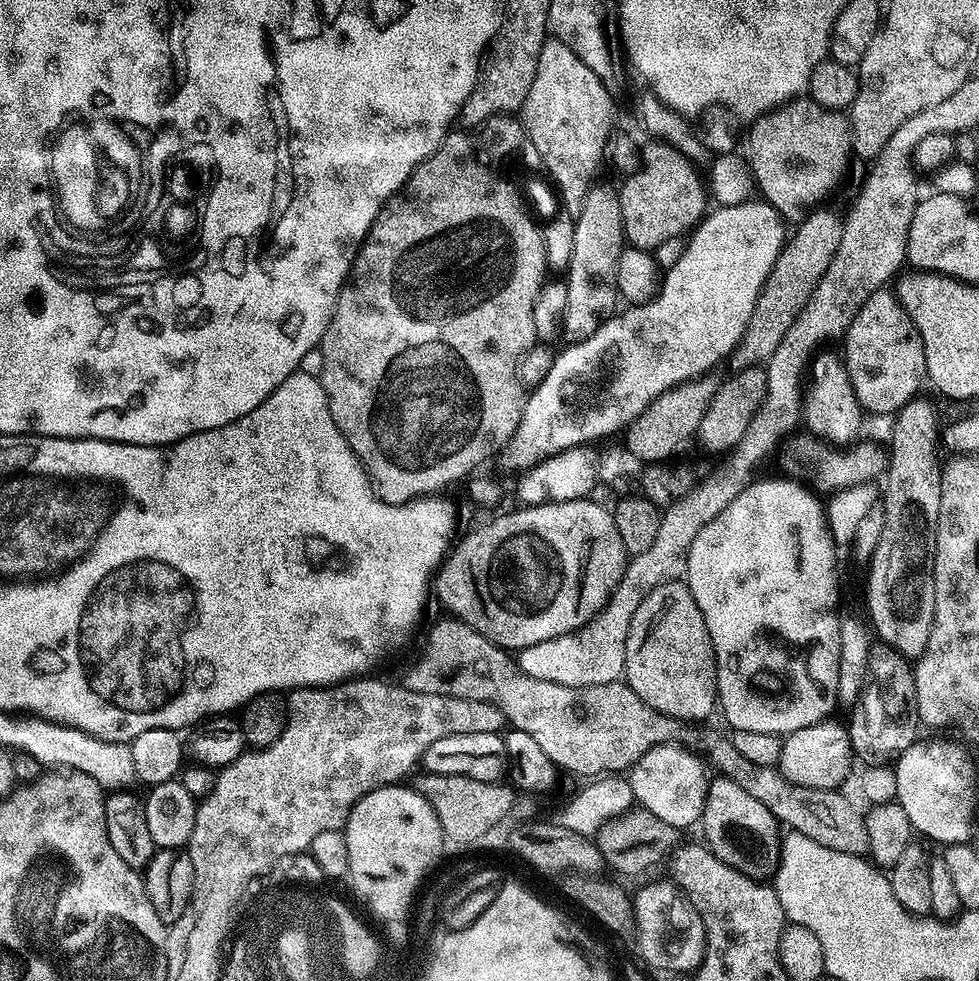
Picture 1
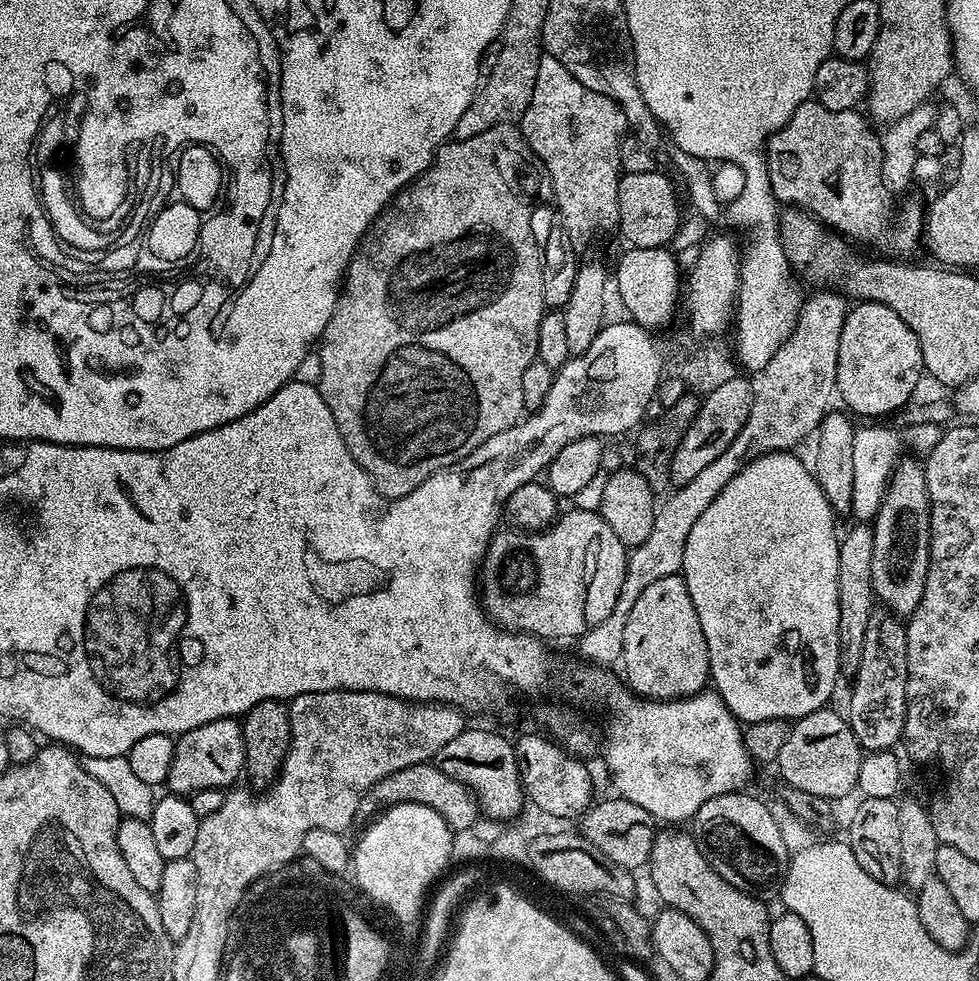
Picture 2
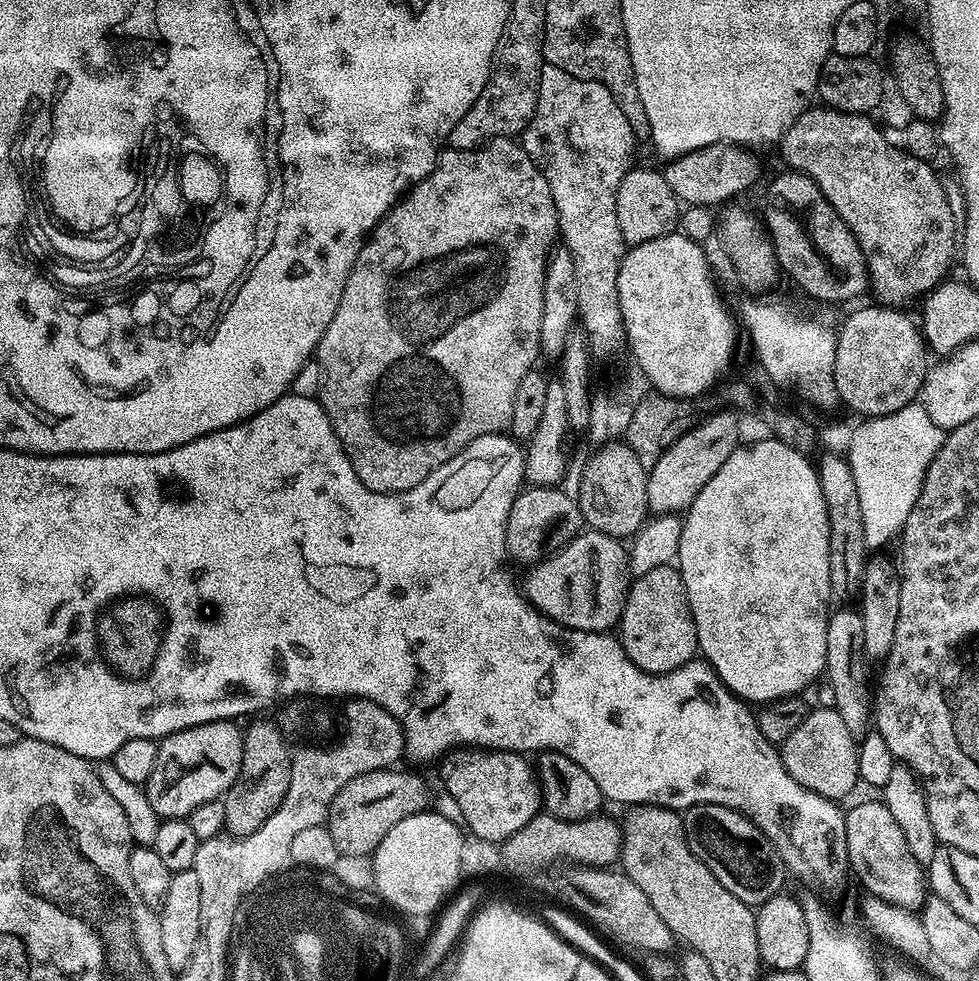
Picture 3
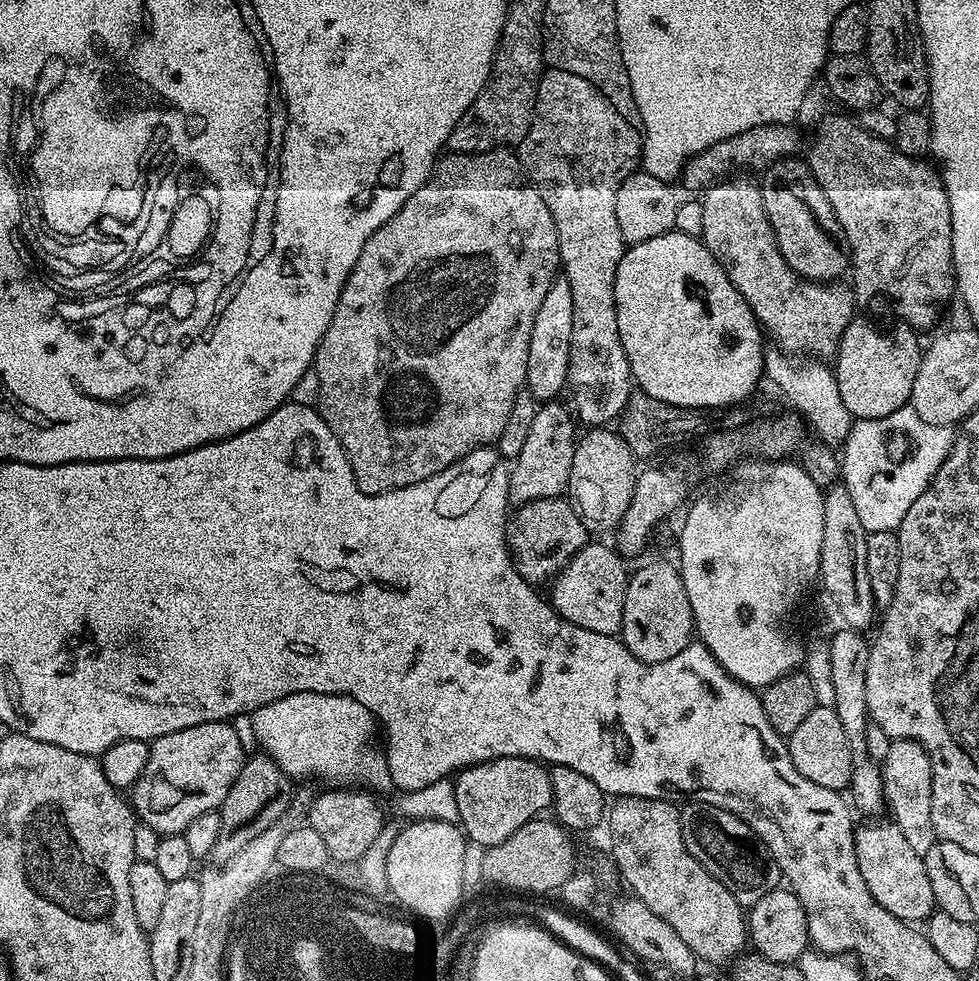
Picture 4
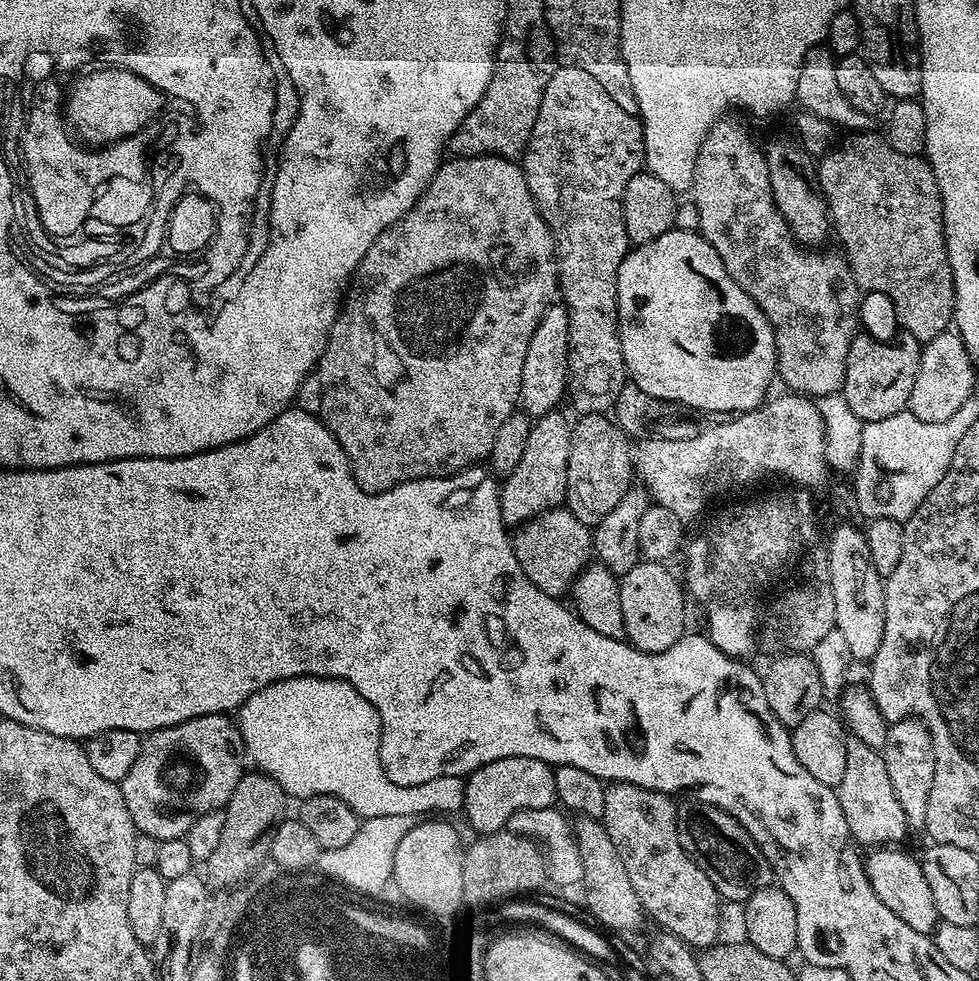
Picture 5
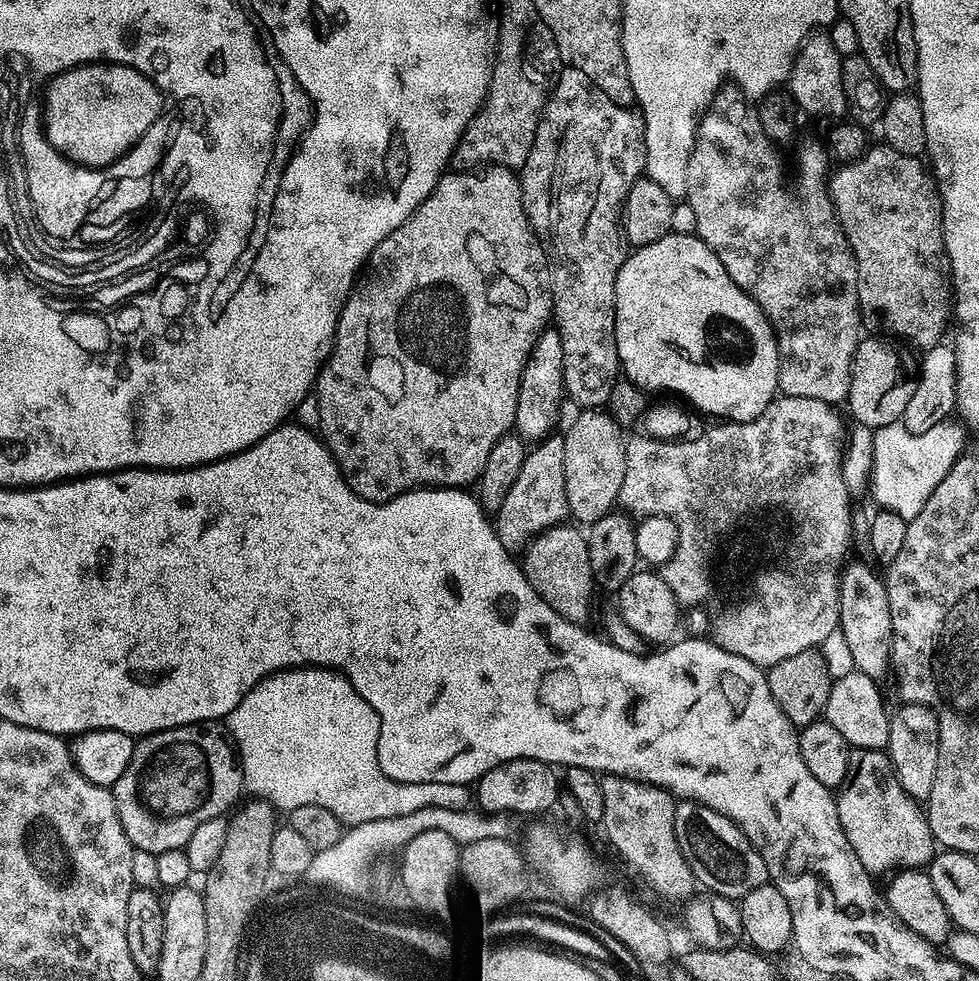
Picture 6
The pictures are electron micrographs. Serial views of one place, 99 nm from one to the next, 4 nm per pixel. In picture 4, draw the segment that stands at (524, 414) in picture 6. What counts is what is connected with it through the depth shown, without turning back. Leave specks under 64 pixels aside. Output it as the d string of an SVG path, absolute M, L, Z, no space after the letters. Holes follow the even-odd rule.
M563 274L546 290L538 318L534 318L534 334L530 334L530 358L526 370L526 390L537 402L552 402L568 383L572 327L574 326L574 294L570 294L570 282Z

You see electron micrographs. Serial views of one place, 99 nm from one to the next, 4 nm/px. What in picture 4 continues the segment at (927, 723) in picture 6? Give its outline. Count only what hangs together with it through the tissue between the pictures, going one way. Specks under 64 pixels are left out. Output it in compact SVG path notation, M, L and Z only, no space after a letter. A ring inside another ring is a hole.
M893 740L880 764L880 777L884 783L886 812L892 815L889 816L891 823L902 830L908 845L923 857L937 841L934 818L930 818L932 767L928 752L916 740Z

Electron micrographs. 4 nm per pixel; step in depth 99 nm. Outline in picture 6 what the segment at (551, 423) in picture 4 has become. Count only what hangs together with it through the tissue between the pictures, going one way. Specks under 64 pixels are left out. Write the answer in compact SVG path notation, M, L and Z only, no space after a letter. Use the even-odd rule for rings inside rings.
M549 434L535 445L536 448L527 453L522 462L522 470L518 470L518 479L510 486L510 494L506 494L506 502L494 513L496 536L506 546L506 550L516 554L531 544L535 536L539 536L548 528L555 528L569 519L566 502L566 450L564 437L560 434Z

